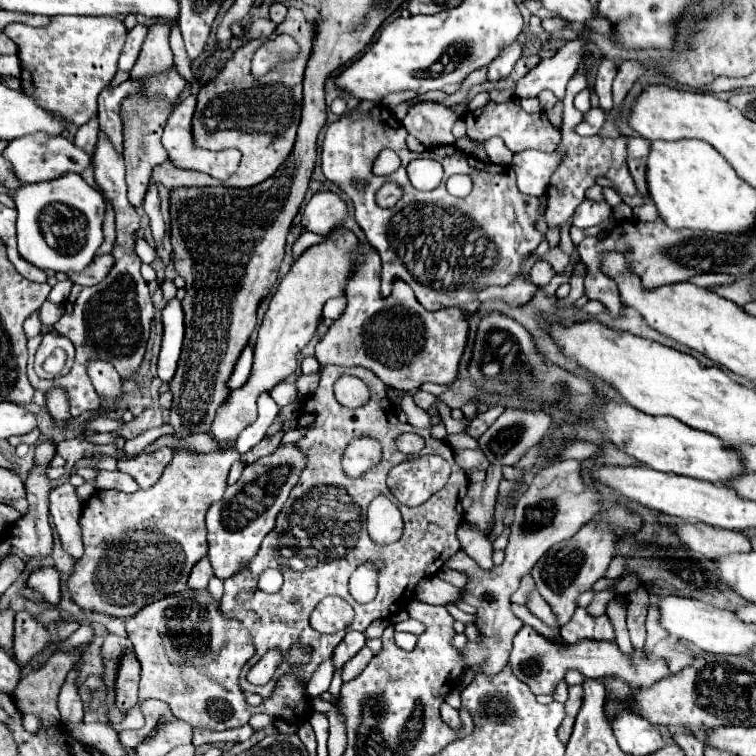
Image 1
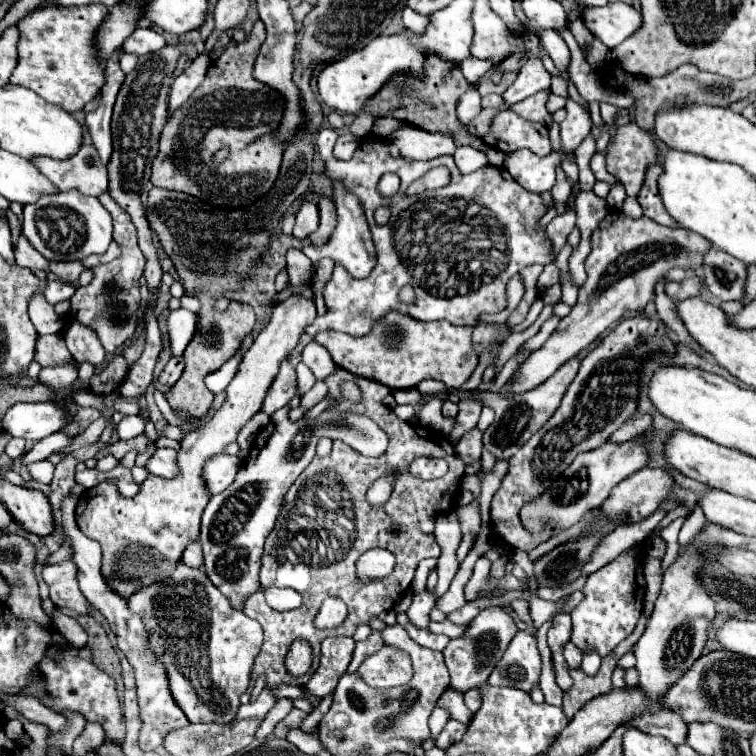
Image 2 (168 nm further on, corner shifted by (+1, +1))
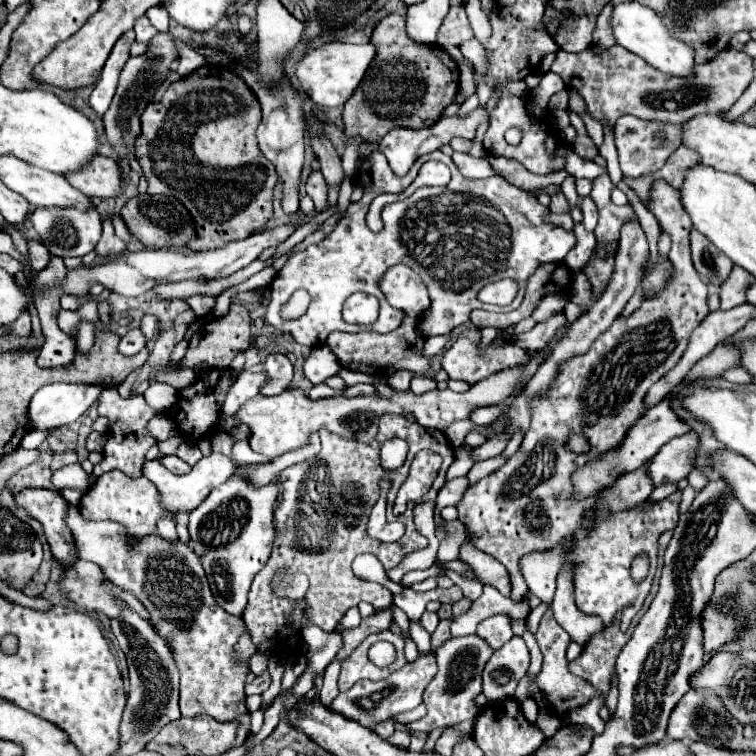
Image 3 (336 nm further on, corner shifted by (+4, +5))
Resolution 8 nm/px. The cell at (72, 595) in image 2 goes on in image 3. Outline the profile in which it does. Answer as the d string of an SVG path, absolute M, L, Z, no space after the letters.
M77 560L73 566L69 566L69 568L63 572L61 588L63 588L63 592L67 594L67 598L69 598L75 606L103 612L103 614L107 614L109 618L117 618L117 616L121 616L123 608L131 608L133 612L137 612L143 620L147 620L147 622L151 624L149 612L147 612L147 610L143 608L143 604L133 596L133 592L123 590L123 588L117 588L113 582L109 582L107 576L103 574L103 568L97 566L97 564L93 564L93 562Z

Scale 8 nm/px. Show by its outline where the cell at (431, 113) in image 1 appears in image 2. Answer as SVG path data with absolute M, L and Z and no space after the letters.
M384 116L384 118L378 118L378 120L374 122L372 132L374 132L376 136L388 138L388 136L390 136L392 132L396 132L396 128L400 128L400 126L406 126L406 122L396 120L396 118L392 118L392 116Z

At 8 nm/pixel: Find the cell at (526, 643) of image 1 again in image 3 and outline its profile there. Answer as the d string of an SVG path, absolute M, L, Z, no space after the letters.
M513 636L505 646L493 652L483 670L483 694L489 704L513 698L515 684L527 674L529 650L523 638Z

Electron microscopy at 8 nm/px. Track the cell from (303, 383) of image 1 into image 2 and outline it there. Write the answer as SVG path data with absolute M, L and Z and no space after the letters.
M316 342L306 344L306 348L302 350L302 362L312 370L316 380L324 380L326 376L330 376L334 372L334 362L332 362L328 350L320 348Z

